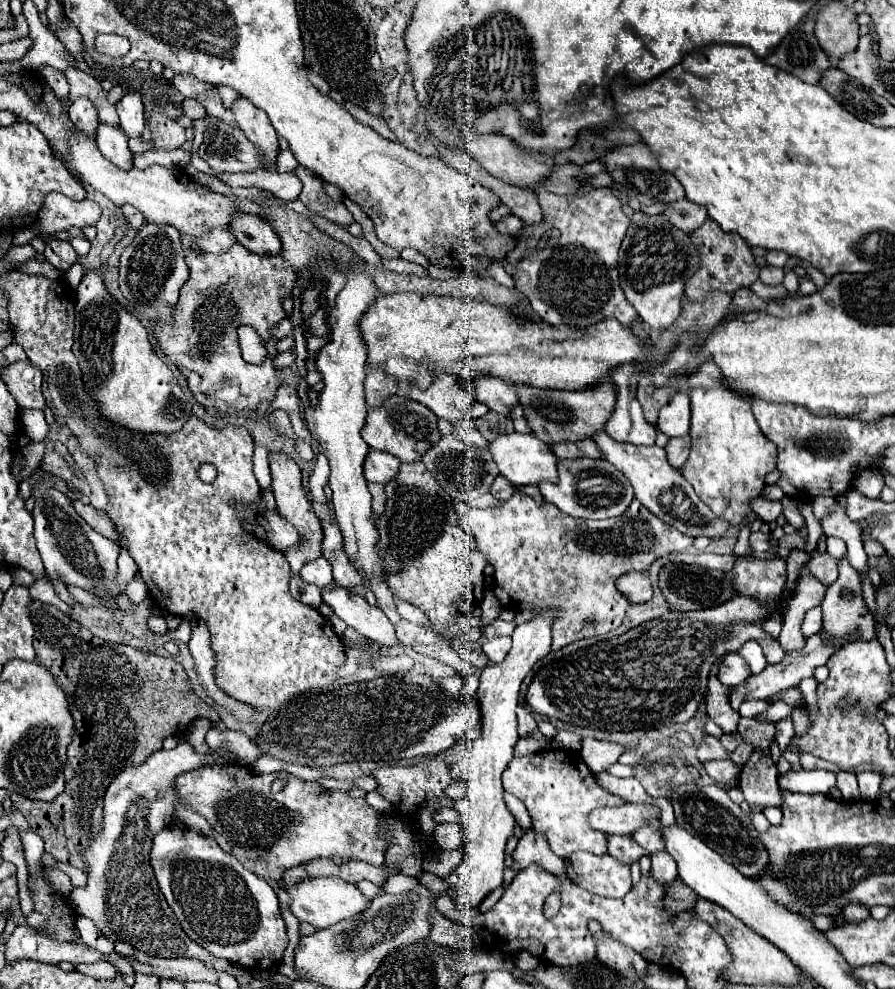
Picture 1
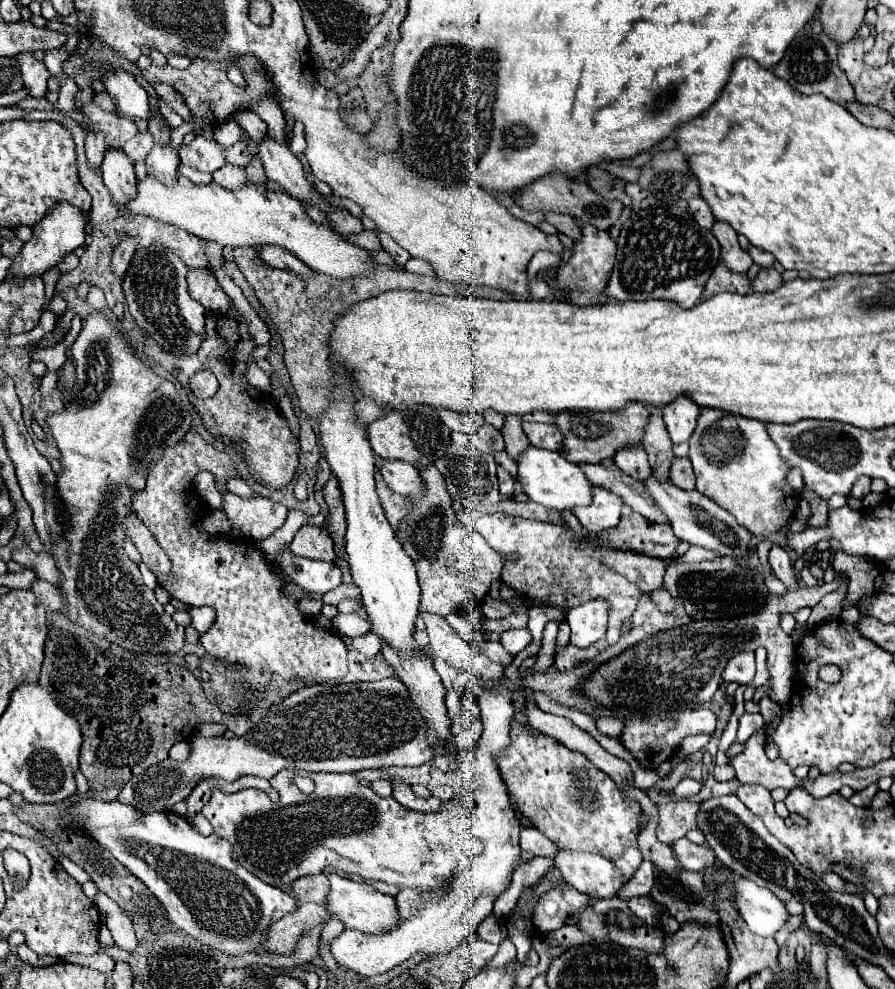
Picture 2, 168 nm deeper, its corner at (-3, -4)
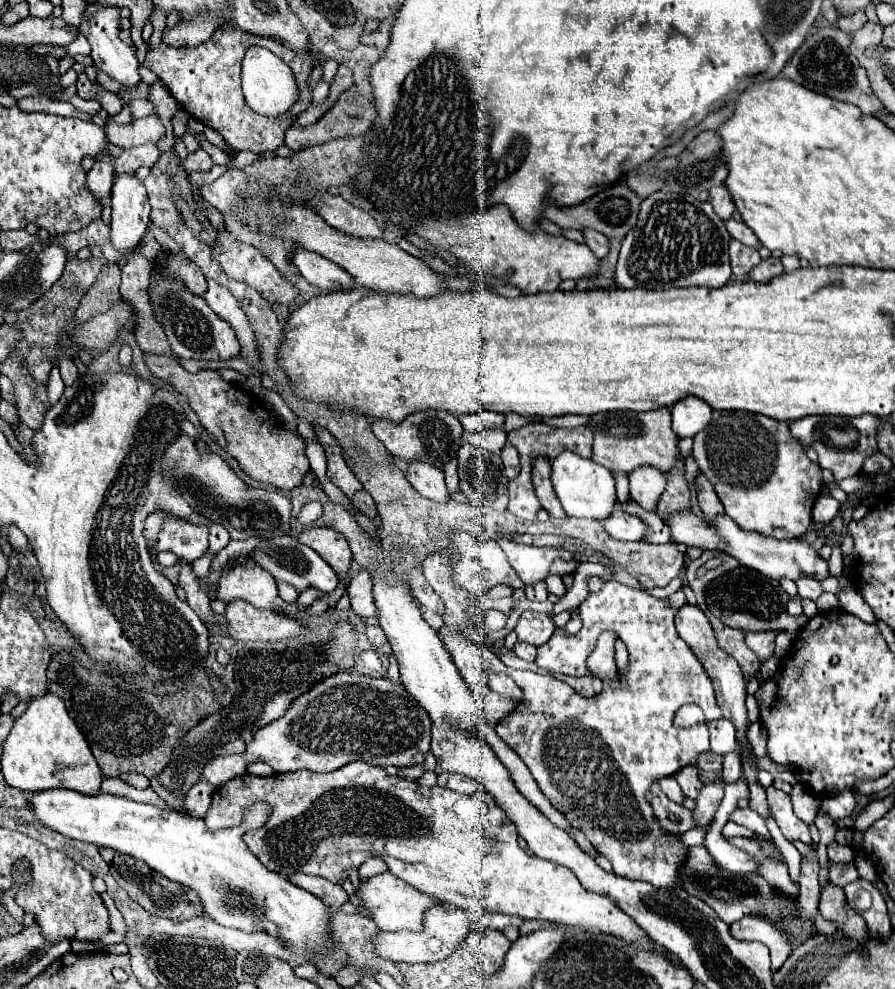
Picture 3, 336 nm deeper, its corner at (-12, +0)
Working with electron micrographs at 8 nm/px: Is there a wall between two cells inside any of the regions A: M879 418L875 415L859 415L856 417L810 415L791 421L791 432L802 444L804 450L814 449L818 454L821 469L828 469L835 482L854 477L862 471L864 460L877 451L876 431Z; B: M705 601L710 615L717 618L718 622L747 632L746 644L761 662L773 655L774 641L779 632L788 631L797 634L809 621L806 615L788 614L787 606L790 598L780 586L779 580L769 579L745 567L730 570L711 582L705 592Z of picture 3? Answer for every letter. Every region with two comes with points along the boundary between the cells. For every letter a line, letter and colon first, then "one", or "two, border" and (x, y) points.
A: one
B: two, border (747, 632), (759, 630), (776, 630), (778, 632)

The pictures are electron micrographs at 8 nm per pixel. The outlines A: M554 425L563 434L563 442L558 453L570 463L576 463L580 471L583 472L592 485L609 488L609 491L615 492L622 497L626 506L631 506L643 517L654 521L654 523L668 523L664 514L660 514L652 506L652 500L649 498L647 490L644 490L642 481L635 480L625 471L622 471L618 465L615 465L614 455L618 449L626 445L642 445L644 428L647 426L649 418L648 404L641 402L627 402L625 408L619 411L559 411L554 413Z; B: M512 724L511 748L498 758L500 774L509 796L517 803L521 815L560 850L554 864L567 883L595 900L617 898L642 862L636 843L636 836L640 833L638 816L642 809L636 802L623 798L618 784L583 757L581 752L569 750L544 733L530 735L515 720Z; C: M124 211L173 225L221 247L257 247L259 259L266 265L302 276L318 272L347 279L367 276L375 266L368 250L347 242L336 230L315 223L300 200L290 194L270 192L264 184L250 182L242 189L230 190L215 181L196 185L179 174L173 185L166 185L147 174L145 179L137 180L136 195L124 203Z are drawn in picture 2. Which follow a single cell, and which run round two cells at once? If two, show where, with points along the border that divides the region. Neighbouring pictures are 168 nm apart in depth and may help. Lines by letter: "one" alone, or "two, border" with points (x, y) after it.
A: two, border (611, 460), (604, 458), (598, 462), (582, 461), (576, 463)
B: two, border (560, 850), (570, 849), (597, 852), (611, 862), (628, 879)
C: two, border (259, 248), (263, 244), (283, 246), (300, 259), (311, 271)

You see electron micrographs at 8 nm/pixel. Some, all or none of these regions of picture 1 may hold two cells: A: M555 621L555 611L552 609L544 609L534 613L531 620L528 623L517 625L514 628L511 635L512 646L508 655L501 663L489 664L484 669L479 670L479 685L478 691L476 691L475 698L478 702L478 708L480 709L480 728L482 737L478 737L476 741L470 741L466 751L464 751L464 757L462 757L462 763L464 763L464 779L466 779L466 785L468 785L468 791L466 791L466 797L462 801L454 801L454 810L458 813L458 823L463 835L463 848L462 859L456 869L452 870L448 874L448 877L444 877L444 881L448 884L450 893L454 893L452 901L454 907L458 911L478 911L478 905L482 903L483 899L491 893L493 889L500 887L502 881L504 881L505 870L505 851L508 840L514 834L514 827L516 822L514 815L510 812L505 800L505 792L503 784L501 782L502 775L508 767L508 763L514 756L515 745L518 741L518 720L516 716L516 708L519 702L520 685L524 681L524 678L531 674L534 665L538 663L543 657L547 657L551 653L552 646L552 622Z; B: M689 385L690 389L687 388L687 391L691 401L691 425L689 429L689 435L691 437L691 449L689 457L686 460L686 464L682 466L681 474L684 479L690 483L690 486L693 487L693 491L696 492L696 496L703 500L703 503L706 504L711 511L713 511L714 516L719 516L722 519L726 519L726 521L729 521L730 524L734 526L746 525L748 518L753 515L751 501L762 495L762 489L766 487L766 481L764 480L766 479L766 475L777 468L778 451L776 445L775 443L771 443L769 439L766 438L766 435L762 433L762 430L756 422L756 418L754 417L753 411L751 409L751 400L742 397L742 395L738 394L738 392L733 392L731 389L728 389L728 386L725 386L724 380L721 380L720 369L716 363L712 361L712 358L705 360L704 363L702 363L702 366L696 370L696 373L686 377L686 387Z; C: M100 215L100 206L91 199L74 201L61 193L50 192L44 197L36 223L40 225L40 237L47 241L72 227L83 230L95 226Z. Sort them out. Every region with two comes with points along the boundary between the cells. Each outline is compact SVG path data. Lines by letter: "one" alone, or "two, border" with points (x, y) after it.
A: one
B: one
C: one

